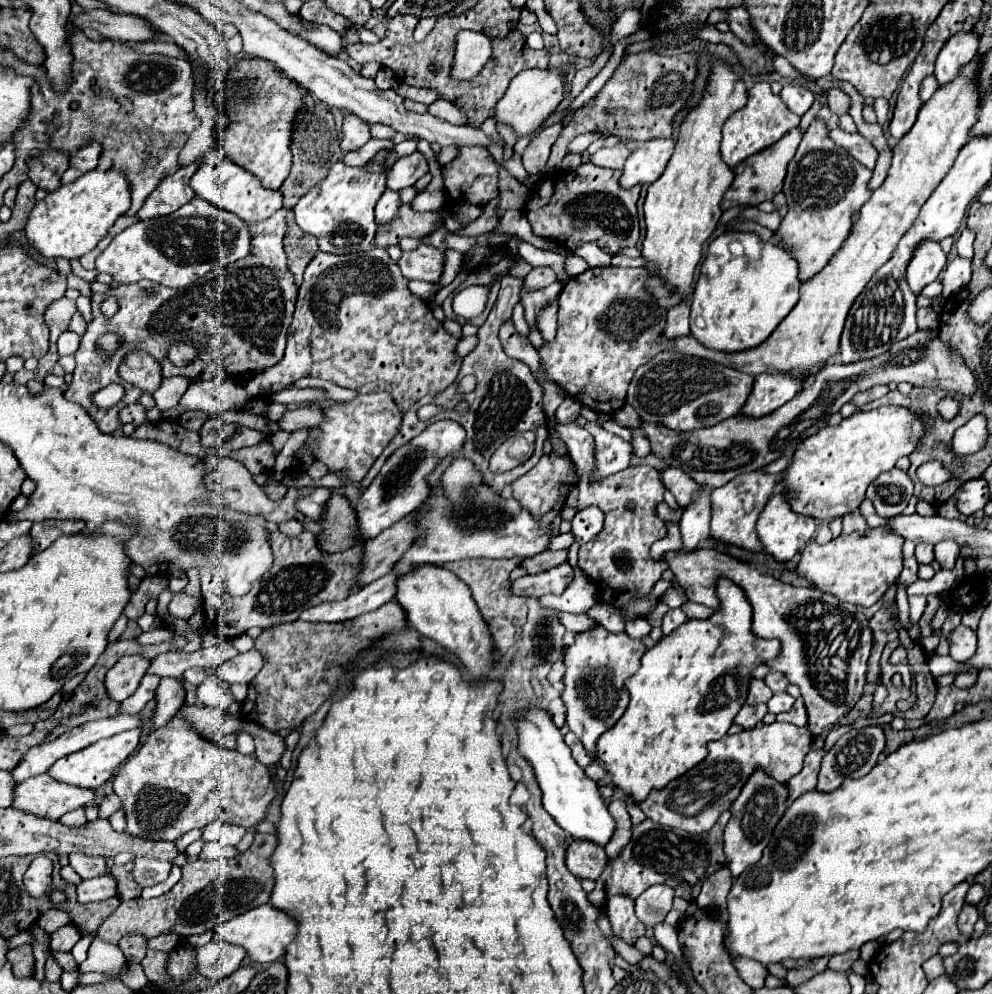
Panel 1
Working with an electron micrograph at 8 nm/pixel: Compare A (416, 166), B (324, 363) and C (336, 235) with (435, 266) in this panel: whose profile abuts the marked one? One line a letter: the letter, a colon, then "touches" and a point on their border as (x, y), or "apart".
A: apart
B: touches (401, 271)
C: apart

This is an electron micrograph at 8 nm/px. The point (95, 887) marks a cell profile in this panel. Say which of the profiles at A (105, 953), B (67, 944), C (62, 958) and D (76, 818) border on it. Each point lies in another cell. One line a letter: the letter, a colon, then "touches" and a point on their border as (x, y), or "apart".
A: apart
B: apart
C: apart
D: apart

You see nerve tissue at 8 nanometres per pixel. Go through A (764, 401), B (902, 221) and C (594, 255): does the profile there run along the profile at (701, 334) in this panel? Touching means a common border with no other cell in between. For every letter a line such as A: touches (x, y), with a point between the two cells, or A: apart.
A: apart
B: touches (752, 347)
C: apart

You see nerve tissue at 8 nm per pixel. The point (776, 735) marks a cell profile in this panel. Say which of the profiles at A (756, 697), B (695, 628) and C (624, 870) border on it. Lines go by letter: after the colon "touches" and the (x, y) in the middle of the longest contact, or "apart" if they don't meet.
A: apart
B: touches (688, 769)
C: touches (684, 829)

